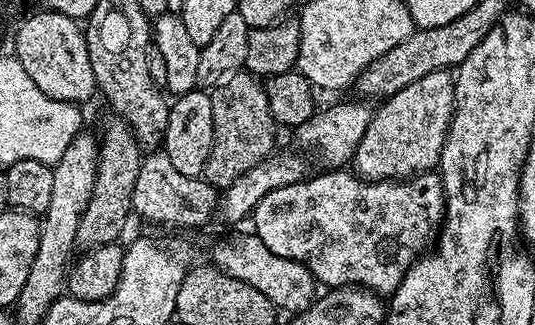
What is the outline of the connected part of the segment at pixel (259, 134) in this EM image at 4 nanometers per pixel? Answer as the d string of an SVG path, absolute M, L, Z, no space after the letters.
M230 73L210 90L210 95L213 103L213 147L202 178L215 190L222 191L241 179L245 171L271 156L276 148L277 126L269 111L264 82L254 73Z

